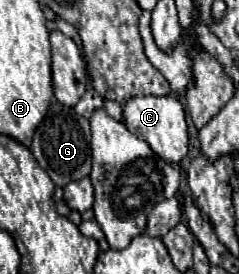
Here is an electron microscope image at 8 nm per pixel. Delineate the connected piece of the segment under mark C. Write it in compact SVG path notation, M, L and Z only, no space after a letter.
M141 95L141 97L133 97L131 101L125 103L123 107L123 117L125 117L125 125L127 129L149 143L149 147L167 163L179 163L185 155L187 155L187 147L189 147L189 133L187 133L187 121L185 121L185 111L183 105L179 103L179 99L171 97L171 95L163 95L163 97L155 97L155 95Z

